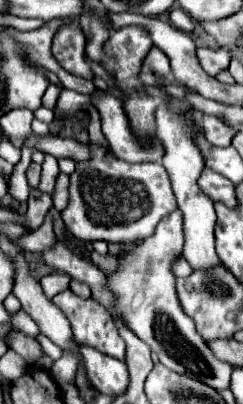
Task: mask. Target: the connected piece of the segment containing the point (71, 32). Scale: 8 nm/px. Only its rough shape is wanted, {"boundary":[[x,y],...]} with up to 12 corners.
{"boundary":[[76,24],[54,36],[56,60],[76,76],[92,80],[84,60],[86,38]]}

